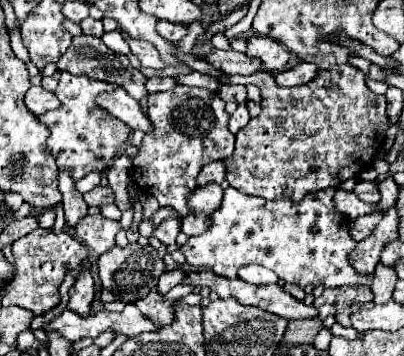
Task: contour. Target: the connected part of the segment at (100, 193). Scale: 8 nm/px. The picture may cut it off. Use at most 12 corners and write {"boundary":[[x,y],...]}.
{"boundary":[[96,186],[84,200],[88,206],[114,202],[110,186]]}

